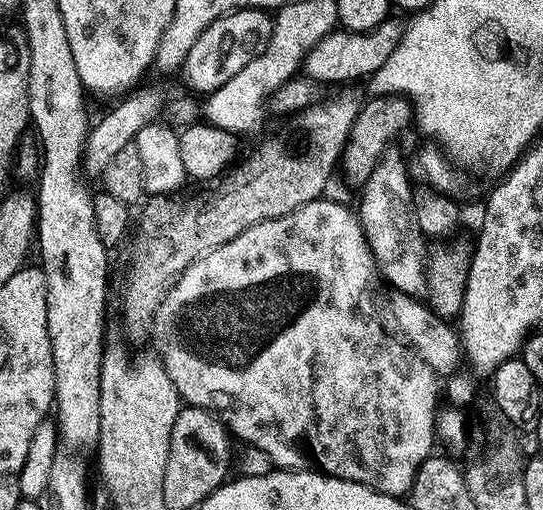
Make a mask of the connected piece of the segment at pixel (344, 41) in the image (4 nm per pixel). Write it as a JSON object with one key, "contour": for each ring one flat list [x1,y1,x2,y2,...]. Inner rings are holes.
{"contour":[[391,16,384,19,375,30,369,30,361,34,341,28,332,31,316,48,312,48,304,63,305,77,312,81,329,84,329,82,346,82,342,84,354,84,361,78,377,75,378,69,396,52,396,44,402,39,403,23]]}

